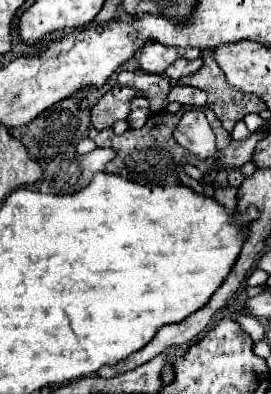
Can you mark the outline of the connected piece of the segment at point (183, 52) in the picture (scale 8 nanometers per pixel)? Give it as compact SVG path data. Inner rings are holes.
M146 41L144 47L136 53L138 69L144 73L158 73L162 75L168 65L172 65L176 59L196 59L200 57L200 49L196 47L168 47L158 41Z

